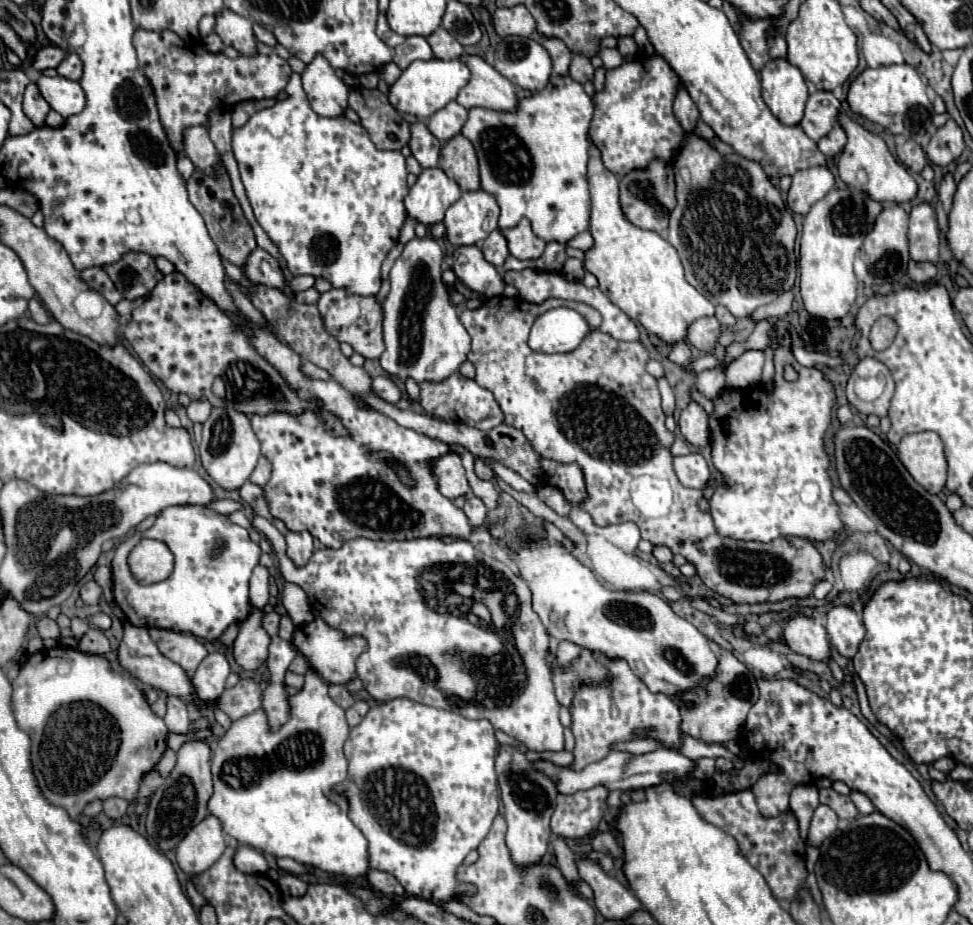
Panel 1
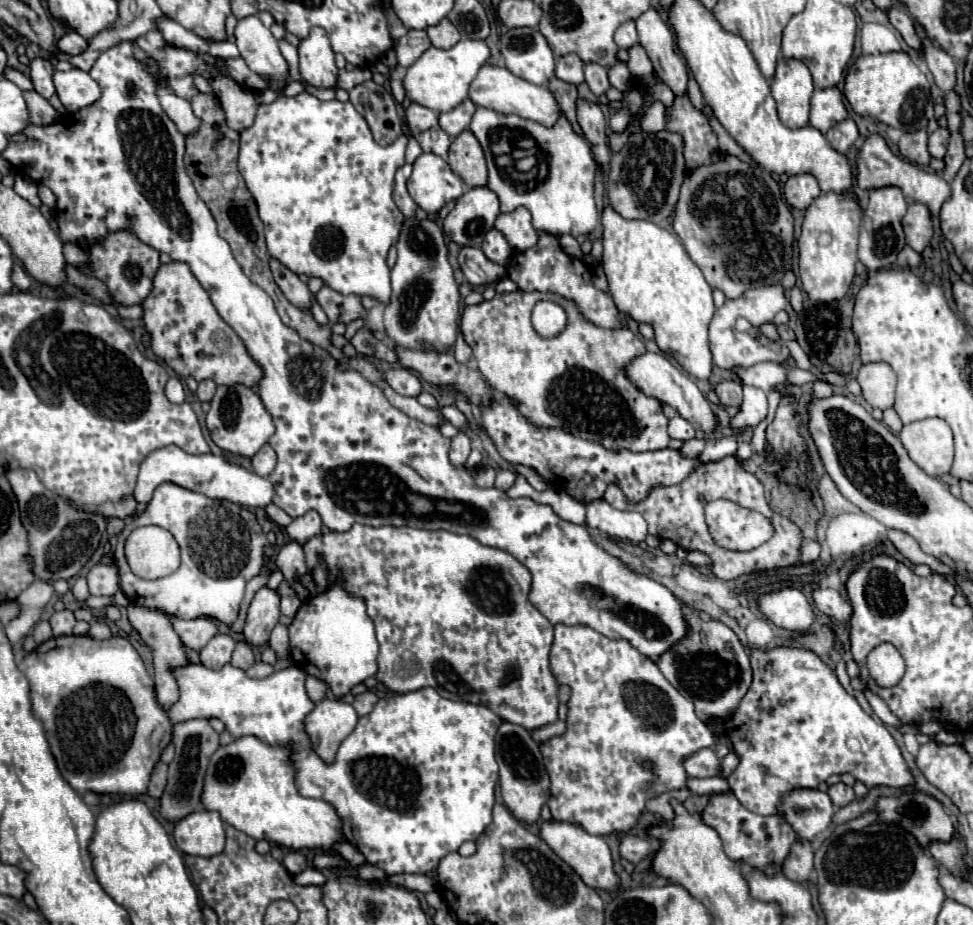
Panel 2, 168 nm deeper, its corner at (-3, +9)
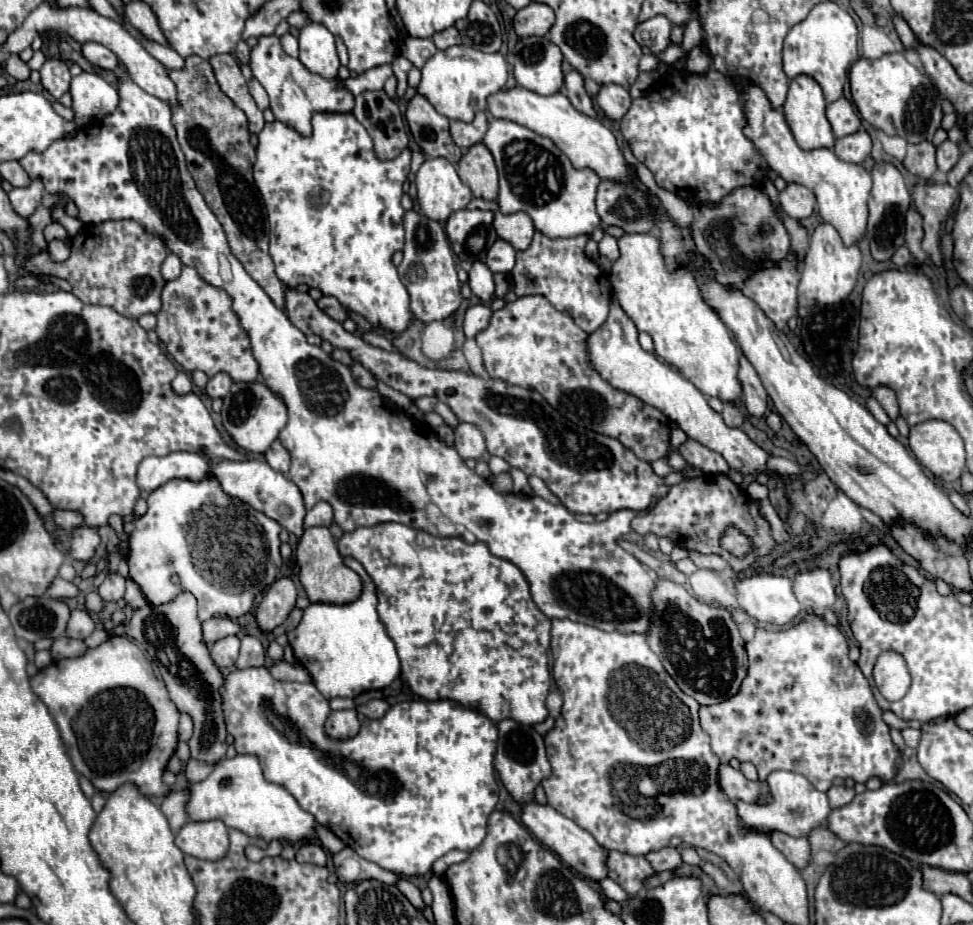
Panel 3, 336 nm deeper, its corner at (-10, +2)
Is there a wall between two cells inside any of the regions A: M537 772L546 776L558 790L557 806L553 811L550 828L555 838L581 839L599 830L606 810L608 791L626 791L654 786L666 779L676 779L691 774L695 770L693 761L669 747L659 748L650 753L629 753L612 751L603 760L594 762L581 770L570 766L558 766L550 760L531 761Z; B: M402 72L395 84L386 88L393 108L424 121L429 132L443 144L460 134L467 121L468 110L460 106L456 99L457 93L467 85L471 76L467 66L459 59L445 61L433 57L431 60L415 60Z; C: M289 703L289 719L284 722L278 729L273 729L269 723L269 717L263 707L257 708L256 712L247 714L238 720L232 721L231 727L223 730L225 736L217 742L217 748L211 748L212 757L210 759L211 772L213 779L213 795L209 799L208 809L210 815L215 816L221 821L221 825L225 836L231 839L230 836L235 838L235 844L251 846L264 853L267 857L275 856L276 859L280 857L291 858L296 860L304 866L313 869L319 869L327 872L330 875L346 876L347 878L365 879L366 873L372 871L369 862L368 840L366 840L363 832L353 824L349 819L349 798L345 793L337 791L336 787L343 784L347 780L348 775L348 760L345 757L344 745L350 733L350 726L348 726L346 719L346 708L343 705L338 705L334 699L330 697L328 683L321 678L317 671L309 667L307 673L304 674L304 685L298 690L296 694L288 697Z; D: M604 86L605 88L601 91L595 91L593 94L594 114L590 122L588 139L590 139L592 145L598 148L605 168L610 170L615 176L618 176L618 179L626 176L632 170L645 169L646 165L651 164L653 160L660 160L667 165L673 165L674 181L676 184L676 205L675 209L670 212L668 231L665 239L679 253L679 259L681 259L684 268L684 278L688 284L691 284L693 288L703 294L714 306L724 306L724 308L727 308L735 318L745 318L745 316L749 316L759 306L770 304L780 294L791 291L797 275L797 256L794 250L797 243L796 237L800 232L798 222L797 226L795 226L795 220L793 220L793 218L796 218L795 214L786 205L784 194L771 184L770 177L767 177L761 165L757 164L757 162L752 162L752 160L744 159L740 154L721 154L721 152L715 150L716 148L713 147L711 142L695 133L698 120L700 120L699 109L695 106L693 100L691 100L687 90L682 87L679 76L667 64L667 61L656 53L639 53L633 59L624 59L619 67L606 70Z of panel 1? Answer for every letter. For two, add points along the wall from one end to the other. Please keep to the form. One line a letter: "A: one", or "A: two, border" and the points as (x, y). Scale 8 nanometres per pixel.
A: two, border (607, 791), (602, 785), (596, 785), (589, 789), (582, 789), (569, 794), (558, 793)
B: two, border (455, 101), (449, 101), (424, 121)
C: one
D: two, border (681, 86), (674, 96), (672, 111), (685, 133), (685, 139), (672, 164)

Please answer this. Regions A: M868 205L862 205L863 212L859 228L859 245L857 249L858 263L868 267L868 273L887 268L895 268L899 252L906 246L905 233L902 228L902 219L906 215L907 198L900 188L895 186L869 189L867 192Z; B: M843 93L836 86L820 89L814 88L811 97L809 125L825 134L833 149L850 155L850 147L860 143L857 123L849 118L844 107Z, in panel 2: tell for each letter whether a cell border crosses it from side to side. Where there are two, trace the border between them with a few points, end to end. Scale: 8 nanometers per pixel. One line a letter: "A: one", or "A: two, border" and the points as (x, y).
A: one
B: two, border (848, 118), (840, 120), (824, 133)

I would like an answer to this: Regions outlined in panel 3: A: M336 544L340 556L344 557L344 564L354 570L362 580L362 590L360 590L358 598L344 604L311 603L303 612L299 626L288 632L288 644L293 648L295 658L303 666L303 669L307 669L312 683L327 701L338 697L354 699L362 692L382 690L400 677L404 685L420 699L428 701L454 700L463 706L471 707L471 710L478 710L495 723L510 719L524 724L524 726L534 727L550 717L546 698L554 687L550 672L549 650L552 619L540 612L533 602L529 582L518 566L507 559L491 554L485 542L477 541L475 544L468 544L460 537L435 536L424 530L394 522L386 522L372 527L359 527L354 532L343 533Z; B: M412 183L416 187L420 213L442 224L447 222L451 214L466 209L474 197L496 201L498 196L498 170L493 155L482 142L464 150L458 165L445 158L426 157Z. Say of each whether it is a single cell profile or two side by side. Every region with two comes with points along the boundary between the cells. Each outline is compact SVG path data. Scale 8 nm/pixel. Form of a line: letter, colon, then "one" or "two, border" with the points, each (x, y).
A: two, border (344, 557), (356, 559), (374, 584), (378, 619), (394, 644), (399, 658), (400, 676)
B: two, border (456, 165), (455, 169), (458, 177), (474, 196)

